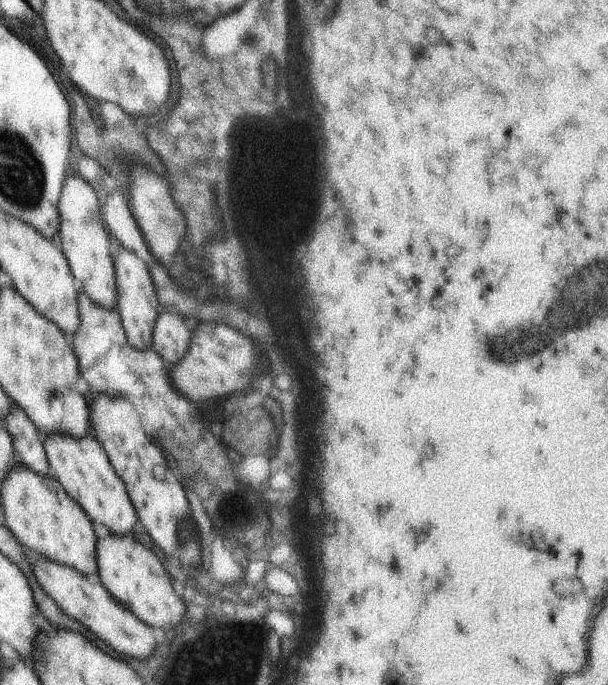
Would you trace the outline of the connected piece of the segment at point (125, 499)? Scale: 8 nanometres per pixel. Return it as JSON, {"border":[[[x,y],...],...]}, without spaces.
{"border":[[[56,431],[42,438],[42,446],[48,459],[49,474],[60,482],[66,494],[88,515],[94,528],[104,526],[109,532],[120,536],[133,534],[134,524],[138,522],[135,508],[124,483],[94,437],[74,438]]]}

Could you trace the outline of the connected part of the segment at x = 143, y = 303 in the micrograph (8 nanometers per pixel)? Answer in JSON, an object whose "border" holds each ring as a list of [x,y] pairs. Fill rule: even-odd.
{"border":[[[120,248],[111,254],[115,268],[116,310],[120,314],[127,341],[139,350],[151,348],[151,338],[155,322],[159,316],[160,306],[154,291],[149,269],[143,260],[133,252]]]}

